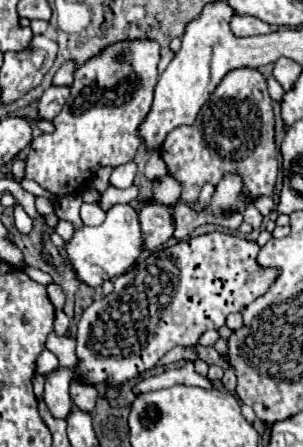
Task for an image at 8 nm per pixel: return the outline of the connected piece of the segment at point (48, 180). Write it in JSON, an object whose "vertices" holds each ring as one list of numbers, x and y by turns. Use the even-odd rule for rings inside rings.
{"vertices":[[133,40,133,42,117,42,105,48,99,56,79,66,75,70,71,94,63,104,63,110,53,120,55,132,41,134,31,142,25,178,35,180,41,188,53,194,79,194,85,180,93,178,99,166,119,166,131,162,141,144,139,124,147,118,147,112,151,110,153,104,153,90,157,84,157,64,159,64,159,44,153,40]]}

